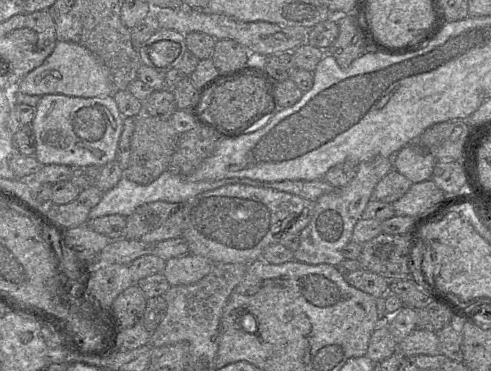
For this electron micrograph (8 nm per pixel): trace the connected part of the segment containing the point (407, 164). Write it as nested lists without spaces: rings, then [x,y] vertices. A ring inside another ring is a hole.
[[[411,143],[400,149],[393,157],[393,169],[404,175],[412,183],[430,180],[437,160],[420,147]]]

